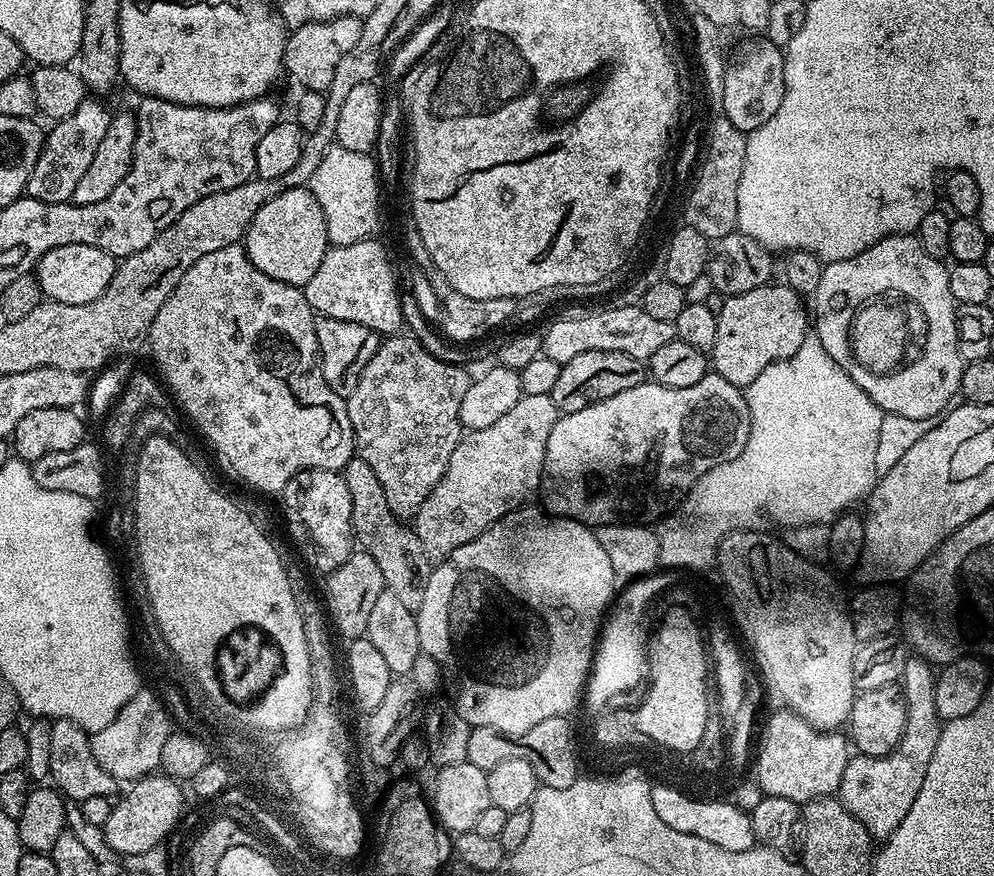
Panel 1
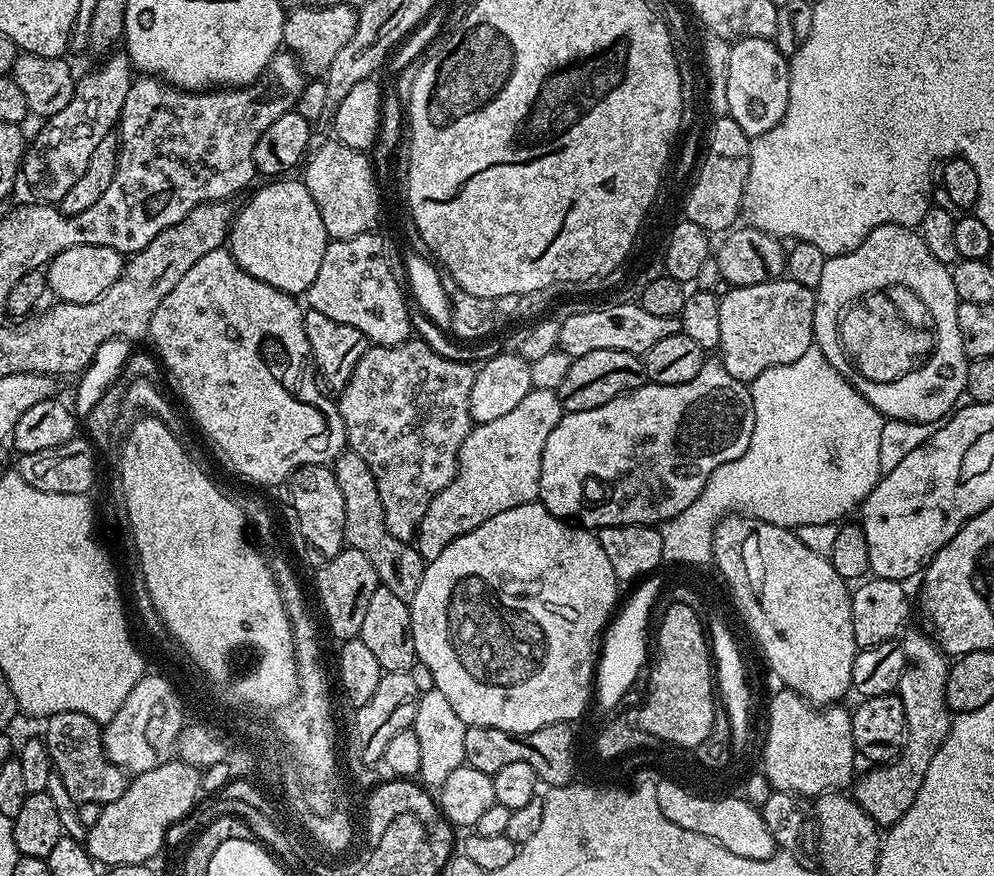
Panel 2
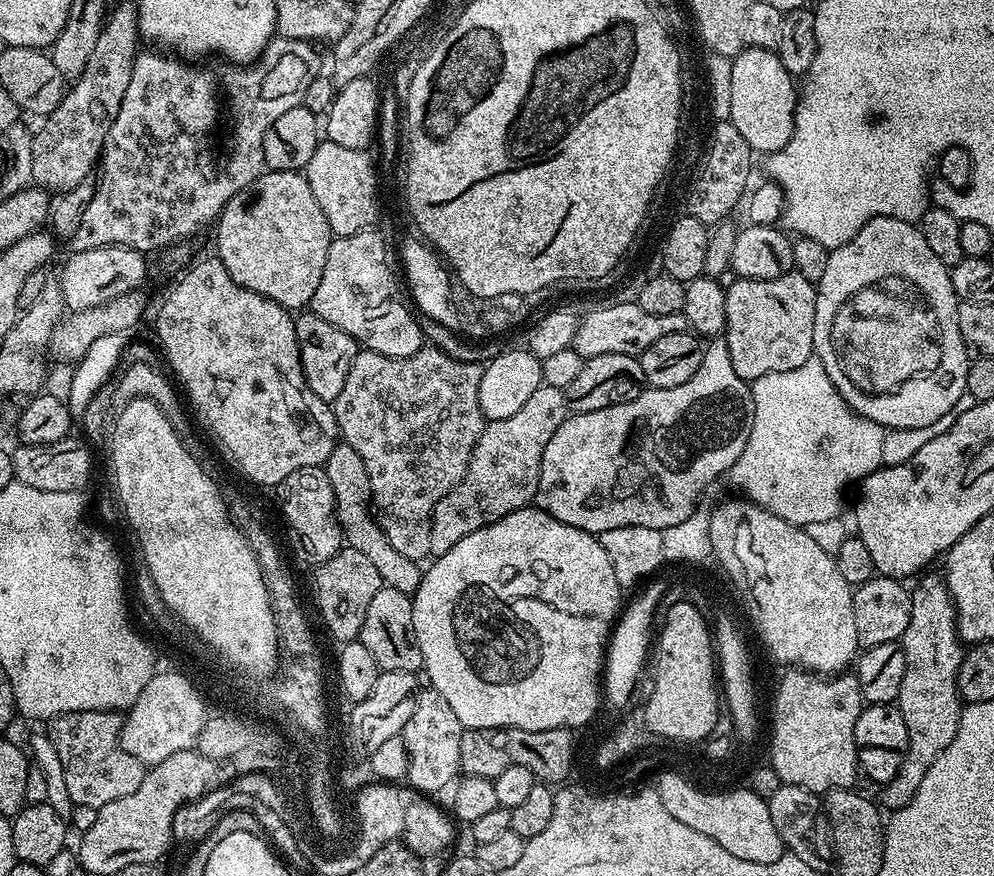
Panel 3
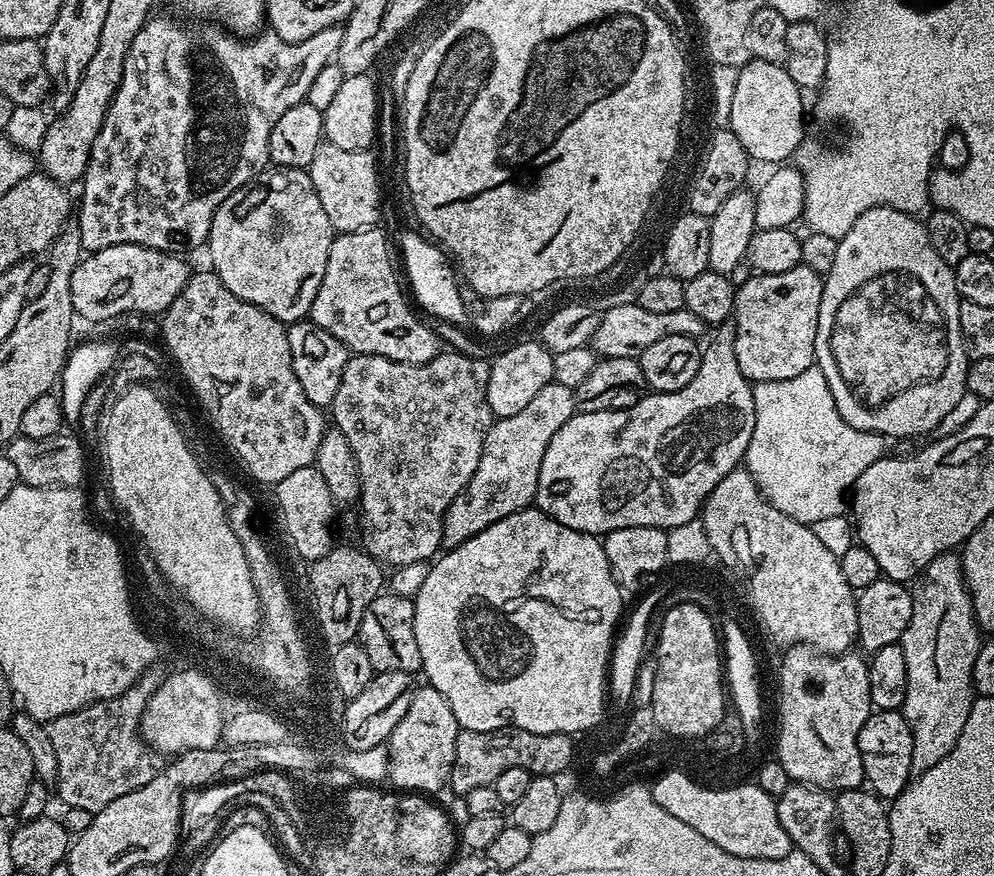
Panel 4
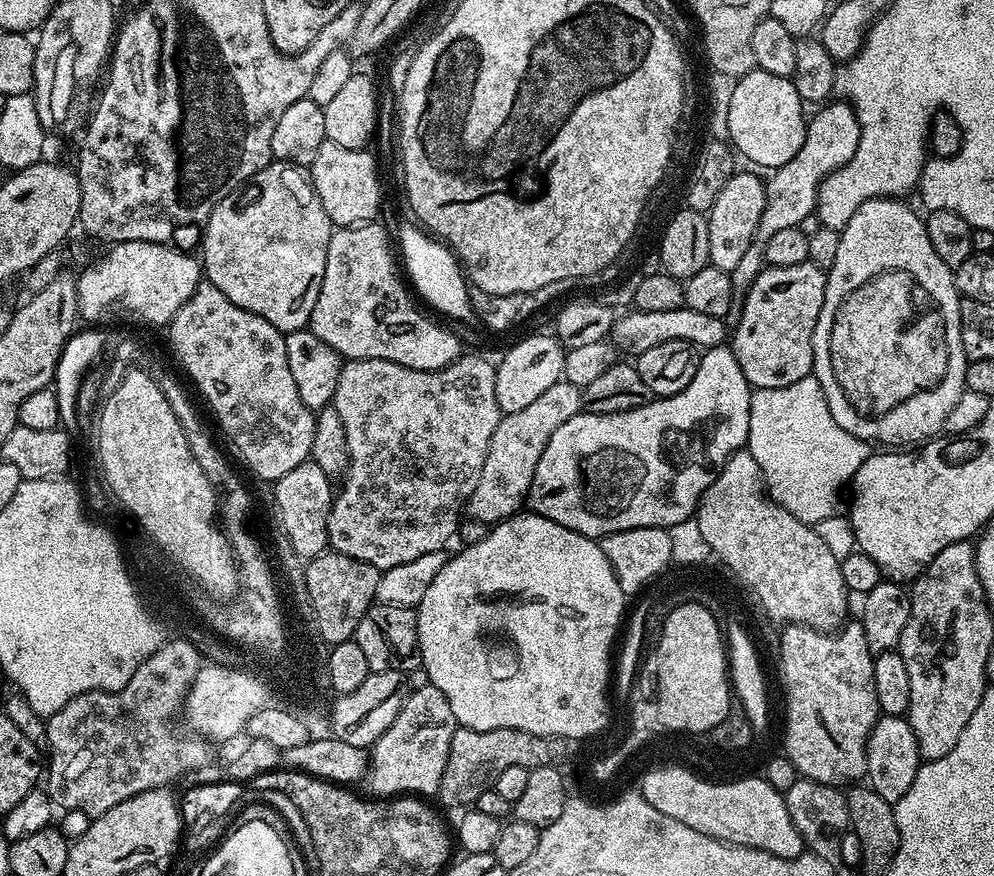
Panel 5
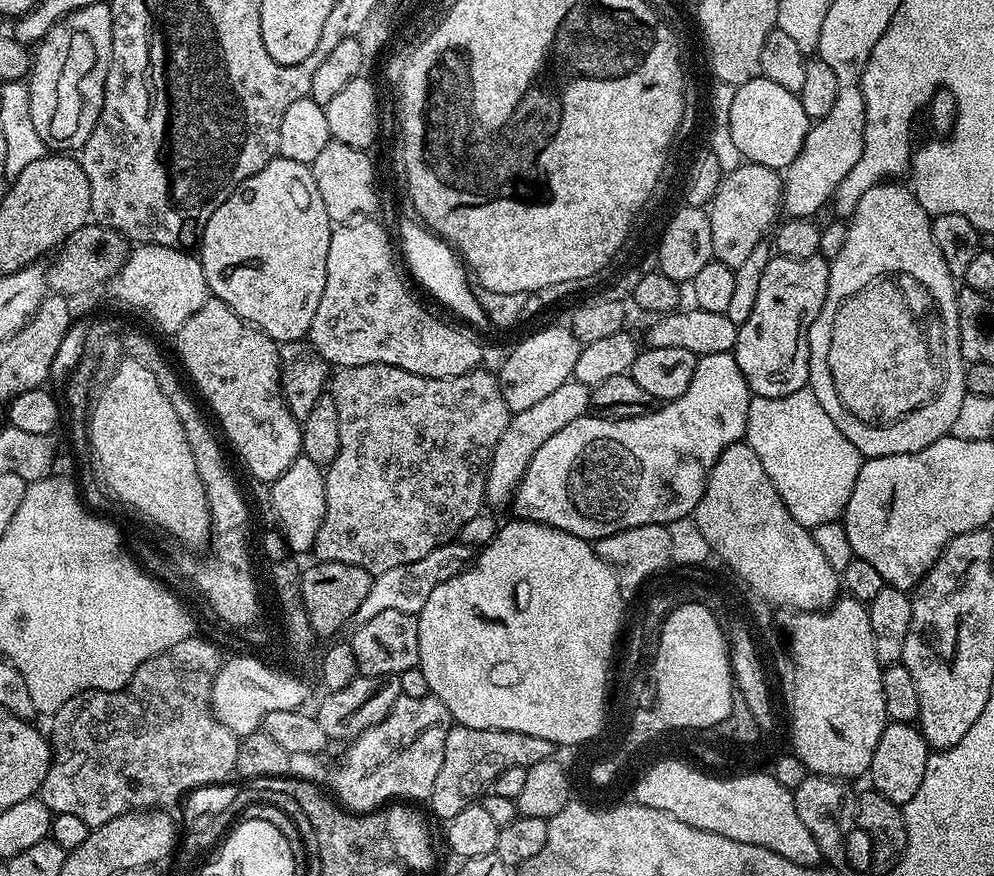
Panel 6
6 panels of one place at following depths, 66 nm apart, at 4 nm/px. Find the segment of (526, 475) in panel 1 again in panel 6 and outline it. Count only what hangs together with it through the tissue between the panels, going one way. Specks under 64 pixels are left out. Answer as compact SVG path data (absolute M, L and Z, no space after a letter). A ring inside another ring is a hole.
M570 379L562 386L558 386L558 390L552 391L546 398L541 398L534 406L515 413L509 419L506 430L492 455L484 491L485 501L496 508L502 507L503 504L504 507L511 505L516 487L526 474L526 466L530 466L530 458L538 454L538 446L543 446L550 438L554 438L554 434L558 434L562 426L570 426L570 422L589 415L591 408L592 389L582 382Z

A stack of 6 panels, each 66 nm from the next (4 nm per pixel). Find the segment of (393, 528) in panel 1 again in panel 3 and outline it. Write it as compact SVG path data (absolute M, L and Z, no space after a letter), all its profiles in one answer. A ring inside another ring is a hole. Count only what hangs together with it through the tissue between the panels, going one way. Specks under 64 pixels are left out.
M337 442L334 450L330 450L330 458L326 458L322 467L326 478L330 478L331 488L334 489L336 517L340 529L344 531L347 547L358 550L358 554L366 554L369 562L378 569L383 587L415 594L420 585L421 565L417 561L406 558L406 554L398 554L398 550L390 546L390 540L381 530L380 521L376 519L370 507L372 504L370 478L366 475L366 466L362 463L358 450L354 450L354 446L349 444Z

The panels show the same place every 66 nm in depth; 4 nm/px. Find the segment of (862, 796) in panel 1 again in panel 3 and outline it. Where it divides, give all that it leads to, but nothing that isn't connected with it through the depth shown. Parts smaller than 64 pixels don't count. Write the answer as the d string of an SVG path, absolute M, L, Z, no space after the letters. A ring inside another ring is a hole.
M939 575L919 577L920 585L911 589L912 609L910 610L910 626L906 626L902 637L902 647L906 658L906 674L902 674L902 686L905 690L912 688L912 712L910 711L910 735L908 750L900 773L883 785L883 807L895 810L906 806L910 798L914 798L922 778L926 778L926 770L954 742L954 734L958 734L958 722L962 701L958 694L958 666L962 666L962 658L966 651L956 629L956 607L952 604L952 595L948 593L948 585Z

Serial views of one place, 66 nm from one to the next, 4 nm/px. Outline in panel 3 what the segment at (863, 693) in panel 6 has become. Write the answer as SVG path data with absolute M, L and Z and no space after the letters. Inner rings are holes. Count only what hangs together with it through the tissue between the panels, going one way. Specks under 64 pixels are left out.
M788 670L776 688L776 713L772 716L772 757L770 763L781 784L802 786L823 794L832 788L852 788L858 777L854 726L862 707L860 683L852 674L824 675L807 670Z

